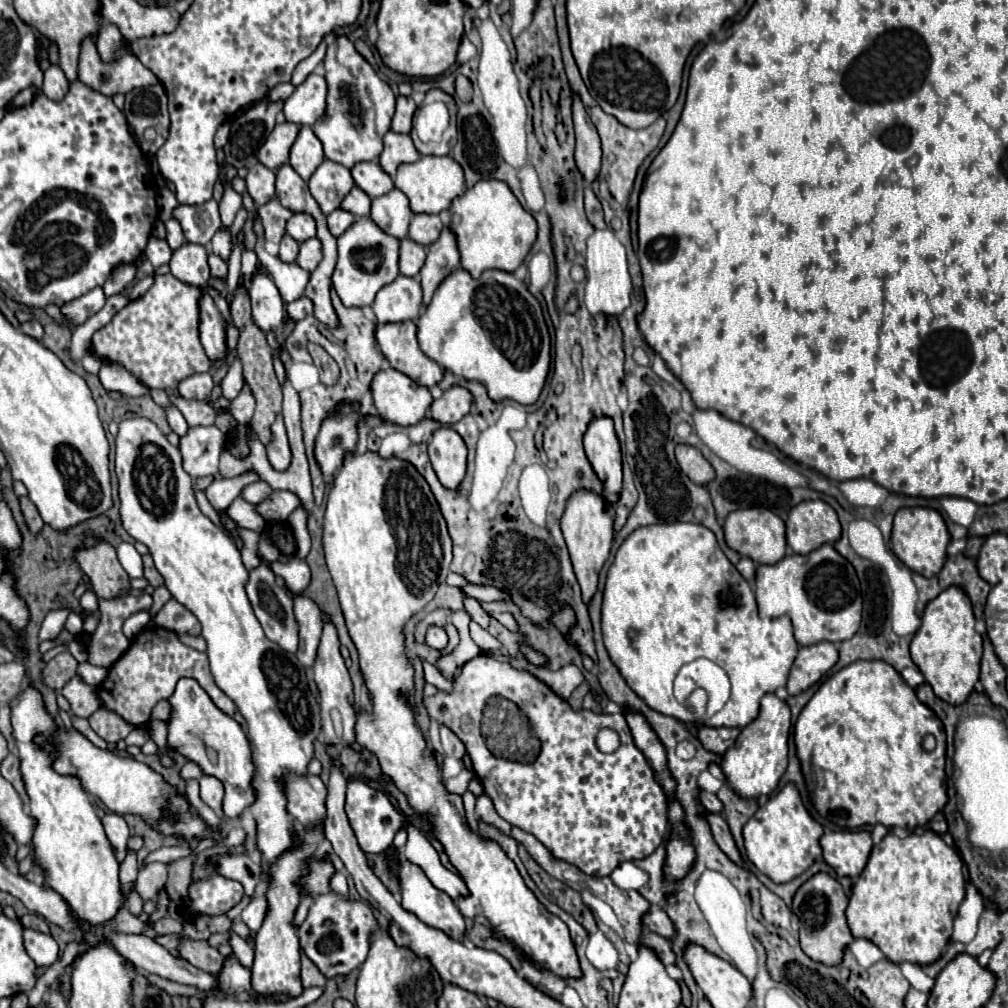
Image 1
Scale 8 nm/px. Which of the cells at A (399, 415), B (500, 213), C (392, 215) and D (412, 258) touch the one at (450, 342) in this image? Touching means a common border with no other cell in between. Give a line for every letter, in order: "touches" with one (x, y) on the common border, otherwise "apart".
A: apart
B: touches (485, 270)
C: apart
D: apart

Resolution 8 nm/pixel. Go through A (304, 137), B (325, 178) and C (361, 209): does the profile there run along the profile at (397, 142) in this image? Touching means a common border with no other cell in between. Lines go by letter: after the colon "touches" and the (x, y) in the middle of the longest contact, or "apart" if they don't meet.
A: apart
B: apart
C: apart

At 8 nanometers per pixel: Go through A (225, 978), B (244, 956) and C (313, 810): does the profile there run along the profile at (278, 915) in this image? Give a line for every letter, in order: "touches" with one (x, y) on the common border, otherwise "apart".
A: touches (250, 979)
B: touches (253, 956)
C: touches (312, 828)

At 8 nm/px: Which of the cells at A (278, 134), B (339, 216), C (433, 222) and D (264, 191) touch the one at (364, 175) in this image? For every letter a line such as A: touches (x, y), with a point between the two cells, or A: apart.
A: apart
B: apart
C: apart
D: apart

